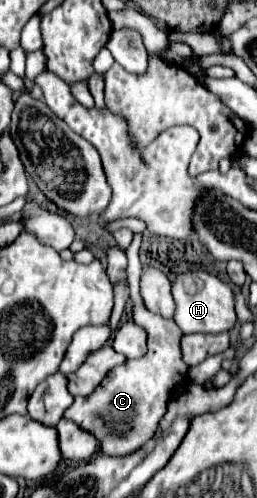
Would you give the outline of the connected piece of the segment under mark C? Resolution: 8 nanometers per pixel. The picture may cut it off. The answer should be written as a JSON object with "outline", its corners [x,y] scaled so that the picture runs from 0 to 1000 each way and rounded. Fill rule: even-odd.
{"outline":[[[525,470],[518,490],[502,490],[494,498],[494,518],[502,518],[494,554],[502,554],[510,606],[518,606],[518,643],[572,663],[580,703],[556,719],[494,723],[486,731],[455,735],[370,783],[370,791],[354,791],[346,799],[300,795],[284,815],[268,815],[245,831],[245,839],[284,843],[323,863],[362,867],[393,888],[416,888],[424,916],[510,912],[603,871],[611,847],[642,831],[658,795],[673,795],[681,783],[712,771],[720,751],[735,743],[735,735],[704,719],[704,695],[696,695],[712,667],[689,659],[673,643],[580,627],[549,602],[541,566],[549,566],[556,534],[541,526],[541,490],[549,490],[549,470]]]}

